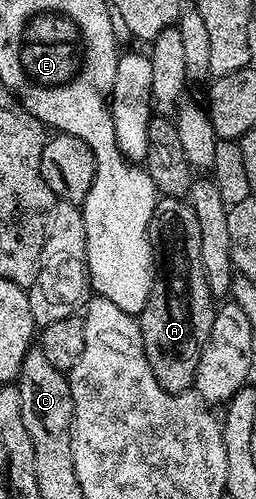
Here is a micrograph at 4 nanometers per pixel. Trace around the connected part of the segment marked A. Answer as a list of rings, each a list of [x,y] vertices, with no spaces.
[[[177,197],[156,199],[147,227],[155,277],[143,311],[138,313],[139,329],[157,382],[170,392],[186,392],[195,383],[197,362],[213,326],[216,301],[205,282],[201,266],[201,229],[190,203]]]

